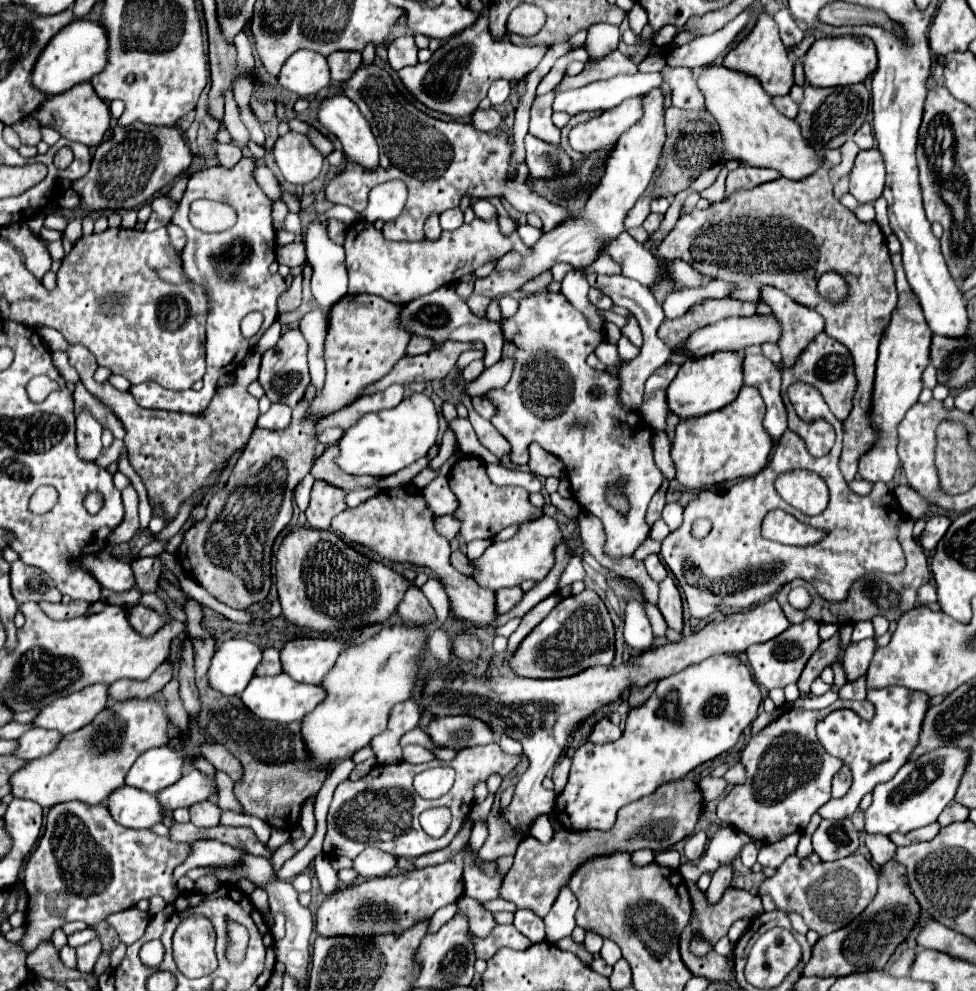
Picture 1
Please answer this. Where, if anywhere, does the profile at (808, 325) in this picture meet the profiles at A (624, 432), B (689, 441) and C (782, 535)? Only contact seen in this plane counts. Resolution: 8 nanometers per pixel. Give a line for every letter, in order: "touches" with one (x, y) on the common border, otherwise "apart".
A: apart
B: apart
C: apart

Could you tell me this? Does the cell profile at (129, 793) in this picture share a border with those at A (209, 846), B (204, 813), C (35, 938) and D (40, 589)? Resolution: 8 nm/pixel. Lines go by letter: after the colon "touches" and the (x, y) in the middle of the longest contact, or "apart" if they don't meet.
A: apart
B: apart
C: touches (121, 823)
D: apart

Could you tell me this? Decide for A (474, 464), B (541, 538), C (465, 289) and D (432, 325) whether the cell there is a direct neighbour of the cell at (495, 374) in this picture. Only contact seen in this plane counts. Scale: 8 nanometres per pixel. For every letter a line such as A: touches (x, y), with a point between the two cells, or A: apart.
A: apart
B: apart
C: apart
D: touches (494, 363)

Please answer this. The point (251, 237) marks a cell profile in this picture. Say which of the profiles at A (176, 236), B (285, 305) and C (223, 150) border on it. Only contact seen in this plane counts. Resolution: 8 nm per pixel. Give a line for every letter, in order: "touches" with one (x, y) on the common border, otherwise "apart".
A: touches (185, 240)
B: touches (278, 300)
C: touches (231, 167)

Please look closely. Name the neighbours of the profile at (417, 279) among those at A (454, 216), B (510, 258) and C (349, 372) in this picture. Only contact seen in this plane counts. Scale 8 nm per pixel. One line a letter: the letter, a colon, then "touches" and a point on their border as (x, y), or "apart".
A: touches (453, 229)
B: touches (509, 251)
C: touches (376, 295)

